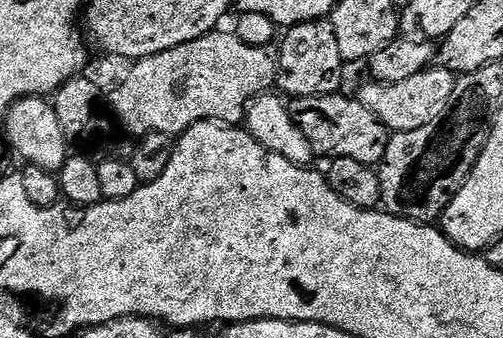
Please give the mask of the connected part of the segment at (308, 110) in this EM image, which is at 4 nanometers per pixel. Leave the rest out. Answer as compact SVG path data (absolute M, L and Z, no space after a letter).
M340 92L329 96L317 96L316 98L300 98L297 102L297 121L305 132L305 140L313 148L316 156L324 159L348 158L349 160L361 160L361 164L378 167L385 156L385 148L389 131L365 104L361 104L358 97L346 98L346 93Z

